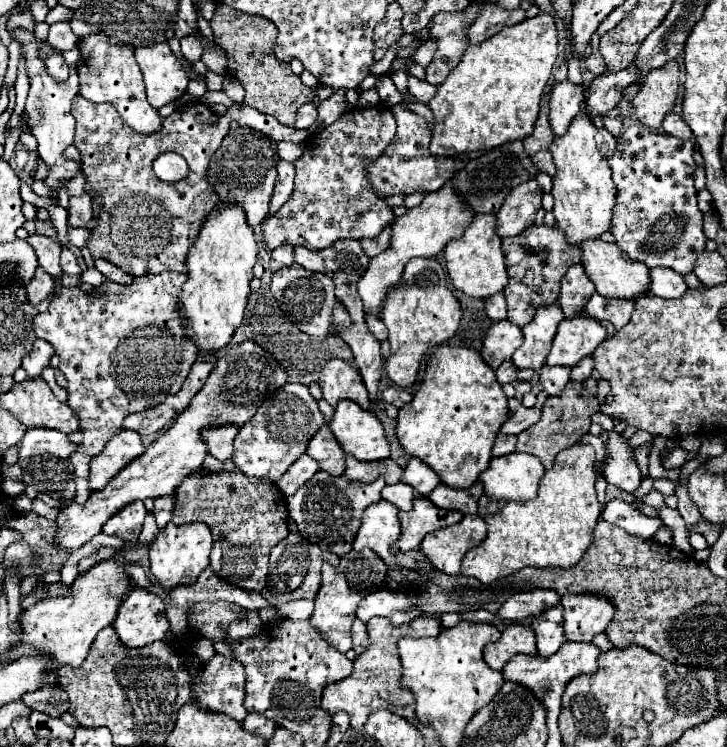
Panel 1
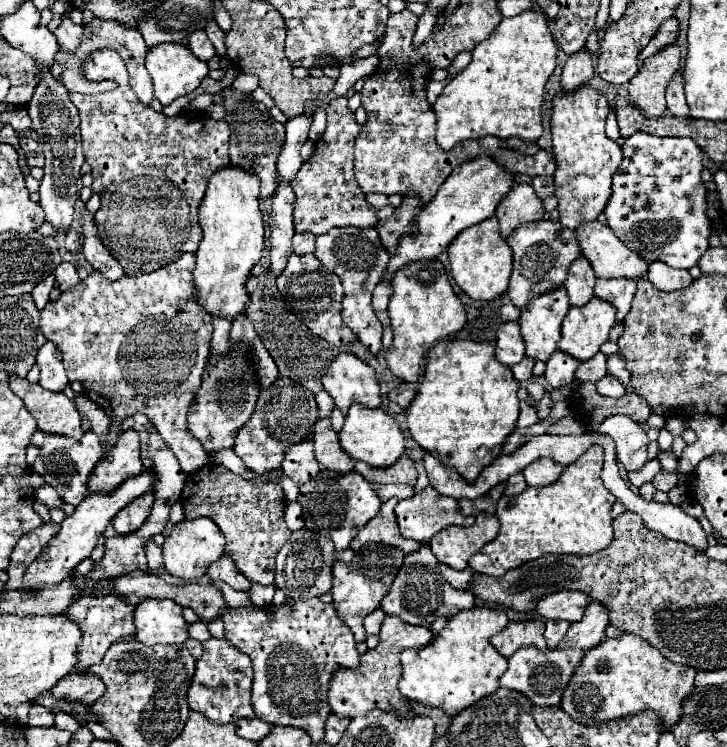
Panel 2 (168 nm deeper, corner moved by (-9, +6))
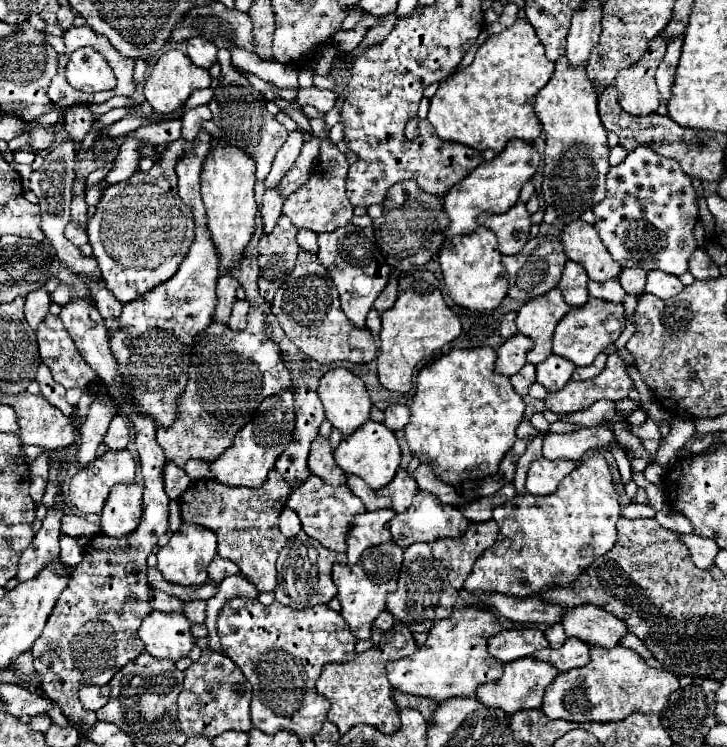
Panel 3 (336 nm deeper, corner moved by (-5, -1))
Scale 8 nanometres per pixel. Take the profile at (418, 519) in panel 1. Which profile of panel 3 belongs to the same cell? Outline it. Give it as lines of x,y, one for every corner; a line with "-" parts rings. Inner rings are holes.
419,490
413,504
401,512
401,514
395,514
395,518
389,522
389,530
393,534
393,542
397,546
401,546
403,550
407,546
411,546
413,542
435,542
439,538
457,538
461,536
465,530
469,528
469,520
455,508
455,506
449,506
449,504
443,504
439,502
435,496
431,496
429,492
423,492

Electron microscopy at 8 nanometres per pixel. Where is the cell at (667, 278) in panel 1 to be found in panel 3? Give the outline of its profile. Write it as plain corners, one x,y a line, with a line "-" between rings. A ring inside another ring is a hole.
651,270
647,272
647,286
645,292
657,296
657,298
673,298
683,290
683,284
677,276
671,276
667,272
659,272
659,270

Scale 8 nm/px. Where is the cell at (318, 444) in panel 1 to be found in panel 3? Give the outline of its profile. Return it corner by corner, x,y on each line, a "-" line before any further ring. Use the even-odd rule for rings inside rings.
317,436
311,444
309,468
311,468
311,474
317,474
331,486
341,486
347,482
347,474
335,464
333,448
331,448
329,440
323,436

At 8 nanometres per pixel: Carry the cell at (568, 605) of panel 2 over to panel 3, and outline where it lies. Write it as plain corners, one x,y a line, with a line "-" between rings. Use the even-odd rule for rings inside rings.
593,604
563,608
561,626
567,636
581,638
593,646
613,648
627,634
627,626

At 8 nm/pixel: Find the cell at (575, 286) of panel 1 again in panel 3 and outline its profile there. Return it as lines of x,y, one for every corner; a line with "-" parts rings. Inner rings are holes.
569,260
565,264
565,270
563,270
563,276
559,282
559,290
563,292
563,298
571,308
581,308
587,304
587,300
589,300
587,282
589,282
587,272
579,264

